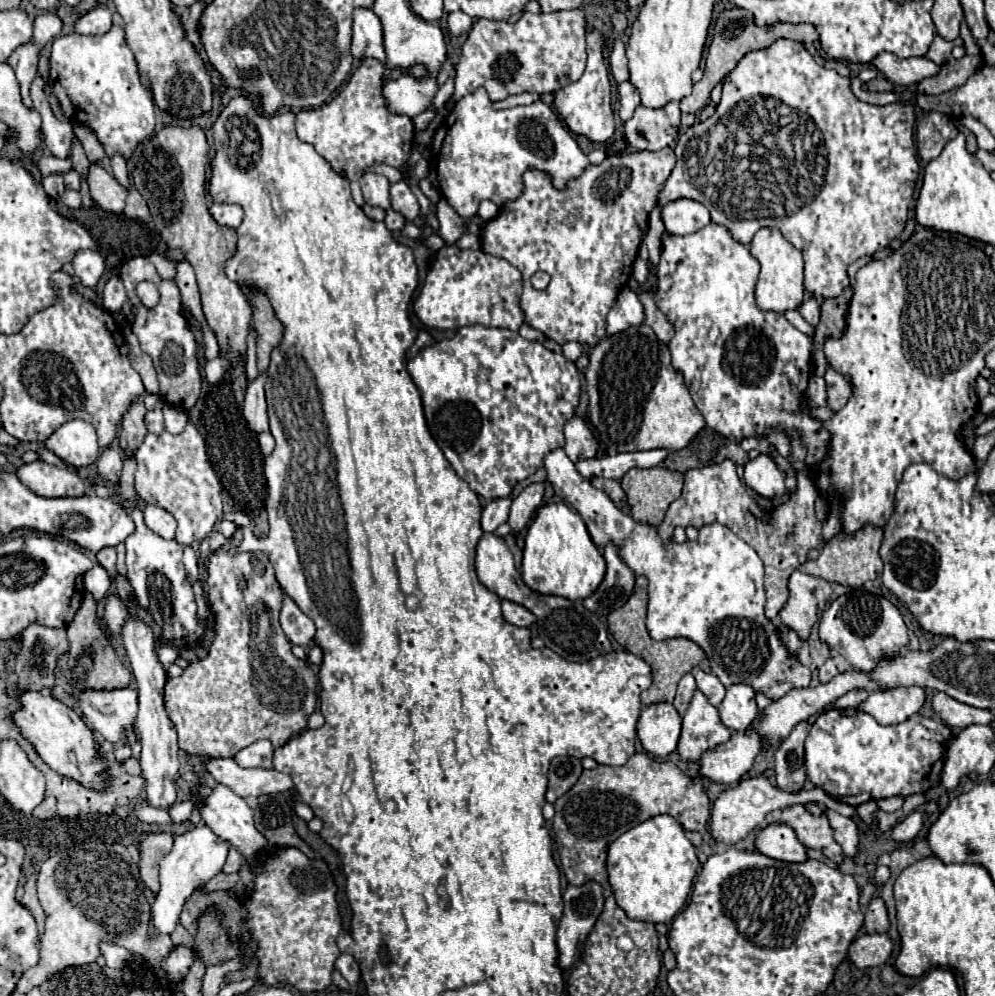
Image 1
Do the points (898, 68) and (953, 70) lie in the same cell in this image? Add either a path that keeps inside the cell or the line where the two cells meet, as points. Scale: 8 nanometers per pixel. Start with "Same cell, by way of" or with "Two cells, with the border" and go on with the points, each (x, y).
Two cells, with the border (917, 84), (919, 84), (922, 80), (926, 80), (926, 78), (931, 78), (934, 74), (937, 74), (939, 72), (940, 66)

